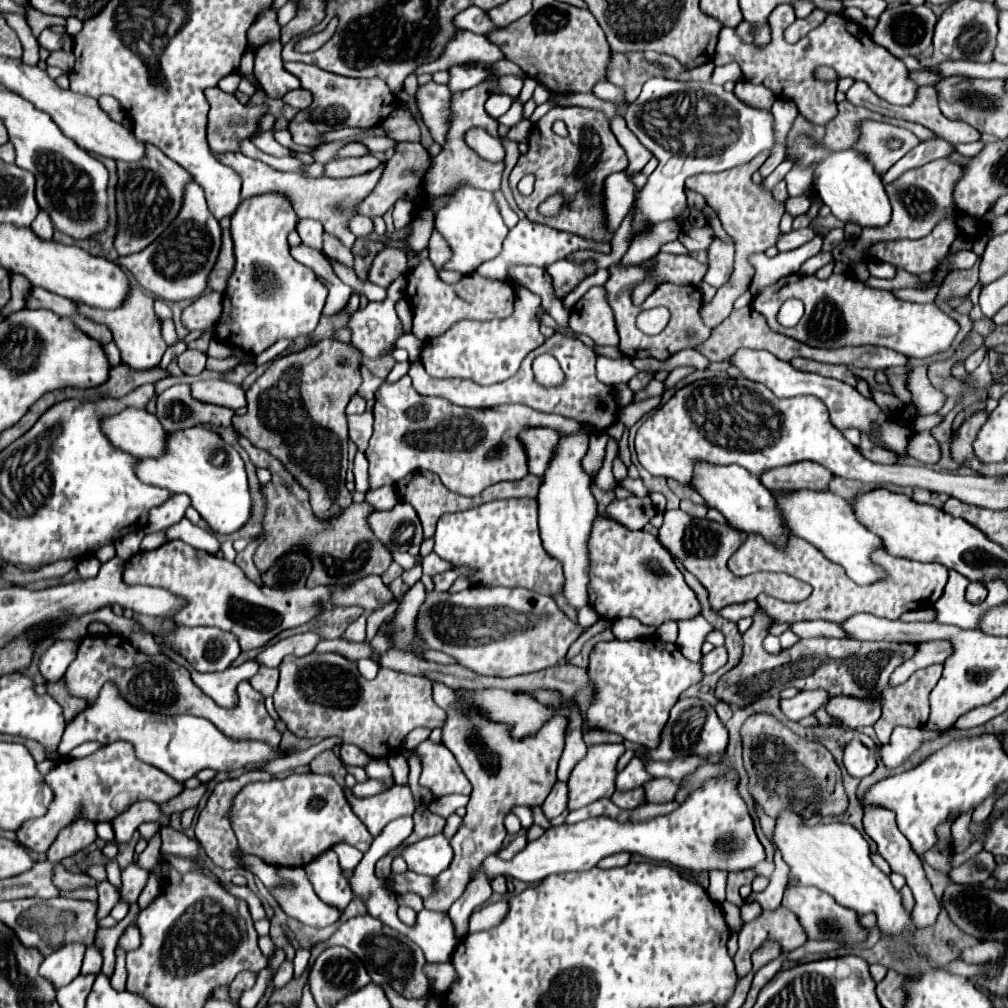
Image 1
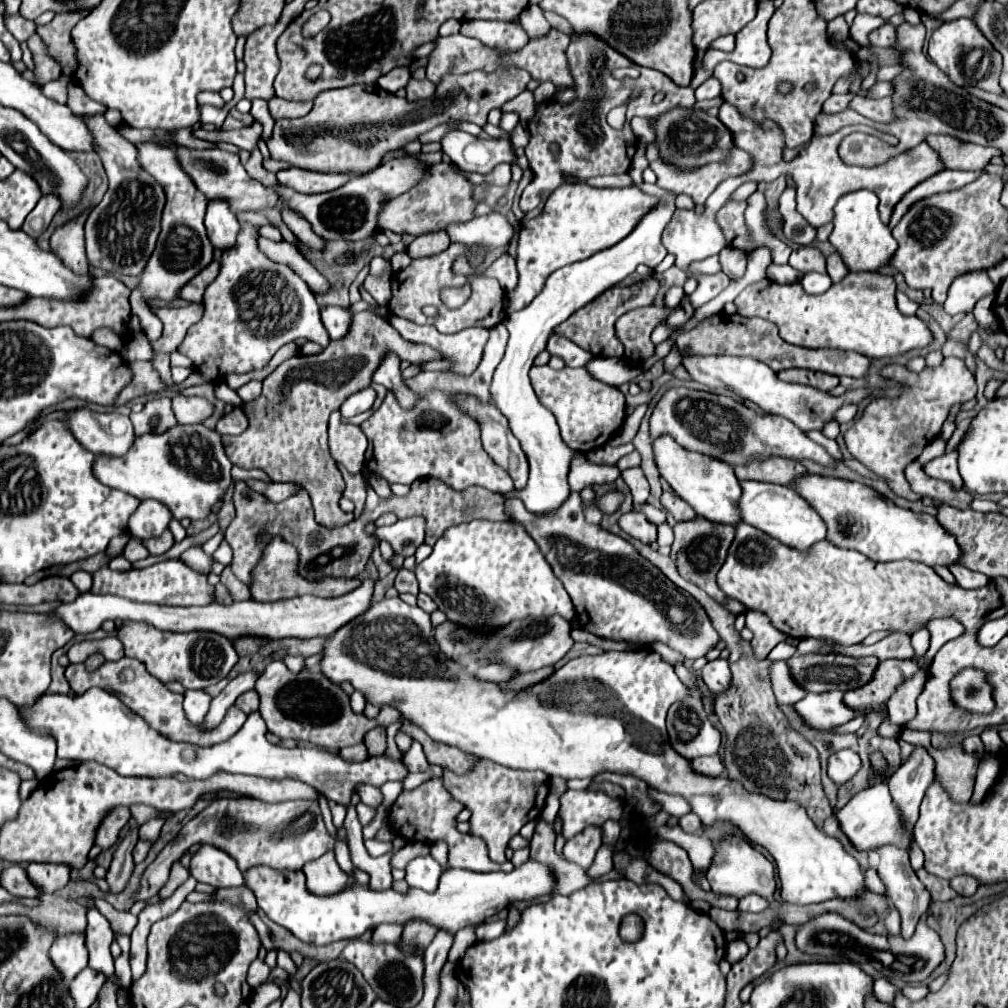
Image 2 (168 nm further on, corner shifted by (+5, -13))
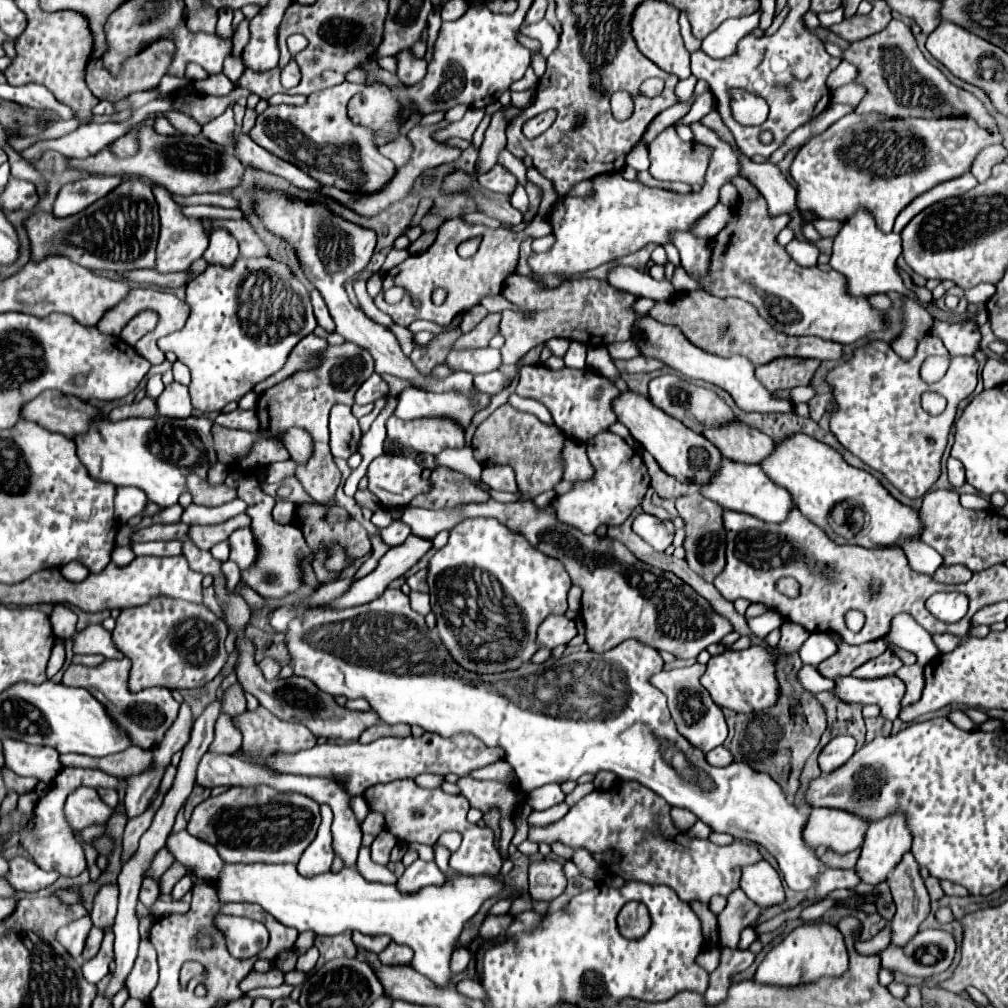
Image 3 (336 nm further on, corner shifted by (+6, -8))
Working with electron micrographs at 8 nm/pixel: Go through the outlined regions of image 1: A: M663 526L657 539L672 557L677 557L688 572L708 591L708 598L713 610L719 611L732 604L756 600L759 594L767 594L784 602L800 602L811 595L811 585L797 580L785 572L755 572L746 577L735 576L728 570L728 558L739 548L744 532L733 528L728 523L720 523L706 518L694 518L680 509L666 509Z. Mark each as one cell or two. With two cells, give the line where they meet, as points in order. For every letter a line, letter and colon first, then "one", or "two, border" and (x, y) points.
A: one

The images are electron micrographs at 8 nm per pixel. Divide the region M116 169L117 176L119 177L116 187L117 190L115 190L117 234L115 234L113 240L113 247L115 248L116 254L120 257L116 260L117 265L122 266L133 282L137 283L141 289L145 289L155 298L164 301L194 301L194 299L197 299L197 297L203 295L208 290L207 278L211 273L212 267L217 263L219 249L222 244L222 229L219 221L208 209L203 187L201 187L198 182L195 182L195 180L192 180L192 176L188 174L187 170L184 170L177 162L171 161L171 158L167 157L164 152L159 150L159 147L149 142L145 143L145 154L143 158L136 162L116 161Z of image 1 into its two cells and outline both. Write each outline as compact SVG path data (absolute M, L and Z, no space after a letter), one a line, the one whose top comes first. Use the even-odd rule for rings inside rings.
M149 142L145 143L143 158L136 162L116 161L116 169L119 177L115 190L117 234L113 247L120 257L142 252L175 221L182 204L183 189L192 176Z
M191 179L183 189L182 204L175 221L145 250L120 256L116 263L125 269L133 282L155 298L164 301L194 301L208 290L207 278L217 263L221 244L220 223L208 209L203 187Z

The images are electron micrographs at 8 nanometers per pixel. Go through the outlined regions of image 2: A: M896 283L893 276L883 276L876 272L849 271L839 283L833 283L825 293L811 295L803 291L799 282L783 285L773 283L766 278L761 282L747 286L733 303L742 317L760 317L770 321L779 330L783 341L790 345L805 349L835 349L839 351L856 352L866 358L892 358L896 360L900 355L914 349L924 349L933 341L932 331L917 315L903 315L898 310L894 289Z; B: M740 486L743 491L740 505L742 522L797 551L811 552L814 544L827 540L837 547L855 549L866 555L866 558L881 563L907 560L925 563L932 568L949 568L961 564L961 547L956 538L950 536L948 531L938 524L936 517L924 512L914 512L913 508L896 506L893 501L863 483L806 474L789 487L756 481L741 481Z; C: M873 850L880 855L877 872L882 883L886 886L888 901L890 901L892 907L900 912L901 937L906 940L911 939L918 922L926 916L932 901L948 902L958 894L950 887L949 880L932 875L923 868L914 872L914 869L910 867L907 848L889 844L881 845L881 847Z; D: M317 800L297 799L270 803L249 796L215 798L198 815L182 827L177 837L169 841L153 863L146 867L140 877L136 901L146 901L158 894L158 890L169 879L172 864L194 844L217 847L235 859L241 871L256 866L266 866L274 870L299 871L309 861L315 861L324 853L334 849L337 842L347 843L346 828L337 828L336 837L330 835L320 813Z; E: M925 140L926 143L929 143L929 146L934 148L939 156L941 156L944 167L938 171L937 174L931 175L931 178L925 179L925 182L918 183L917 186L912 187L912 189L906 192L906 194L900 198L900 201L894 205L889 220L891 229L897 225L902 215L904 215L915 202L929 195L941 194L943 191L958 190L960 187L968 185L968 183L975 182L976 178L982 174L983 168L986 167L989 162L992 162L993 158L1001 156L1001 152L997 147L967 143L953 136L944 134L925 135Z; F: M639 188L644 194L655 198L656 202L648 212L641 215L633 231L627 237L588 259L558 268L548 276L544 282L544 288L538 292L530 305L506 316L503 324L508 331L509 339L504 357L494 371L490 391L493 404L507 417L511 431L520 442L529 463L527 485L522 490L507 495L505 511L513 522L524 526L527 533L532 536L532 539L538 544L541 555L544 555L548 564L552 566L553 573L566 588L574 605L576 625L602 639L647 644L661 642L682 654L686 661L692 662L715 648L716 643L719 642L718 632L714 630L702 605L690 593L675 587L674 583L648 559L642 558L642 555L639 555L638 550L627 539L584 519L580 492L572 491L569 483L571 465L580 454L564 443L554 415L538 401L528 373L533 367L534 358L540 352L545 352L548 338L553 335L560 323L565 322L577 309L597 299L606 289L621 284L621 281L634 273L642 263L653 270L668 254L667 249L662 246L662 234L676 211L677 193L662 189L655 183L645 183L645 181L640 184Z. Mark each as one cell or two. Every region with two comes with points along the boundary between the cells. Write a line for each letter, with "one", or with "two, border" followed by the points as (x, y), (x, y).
A: one
B: two, border (790, 488), (799, 493), (819, 515), (826, 526), (827, 539)
C: two, border (916, 872), (915, 875), (923, 884), (932, 900)
D: one
E: two, border (943, 167), (951, 169), (979, 169), (981, 171)
F: two, border (572, 491), (553, 513), (548, 514), (534, 513), (528, 510), (517, 497), (510, 495)

